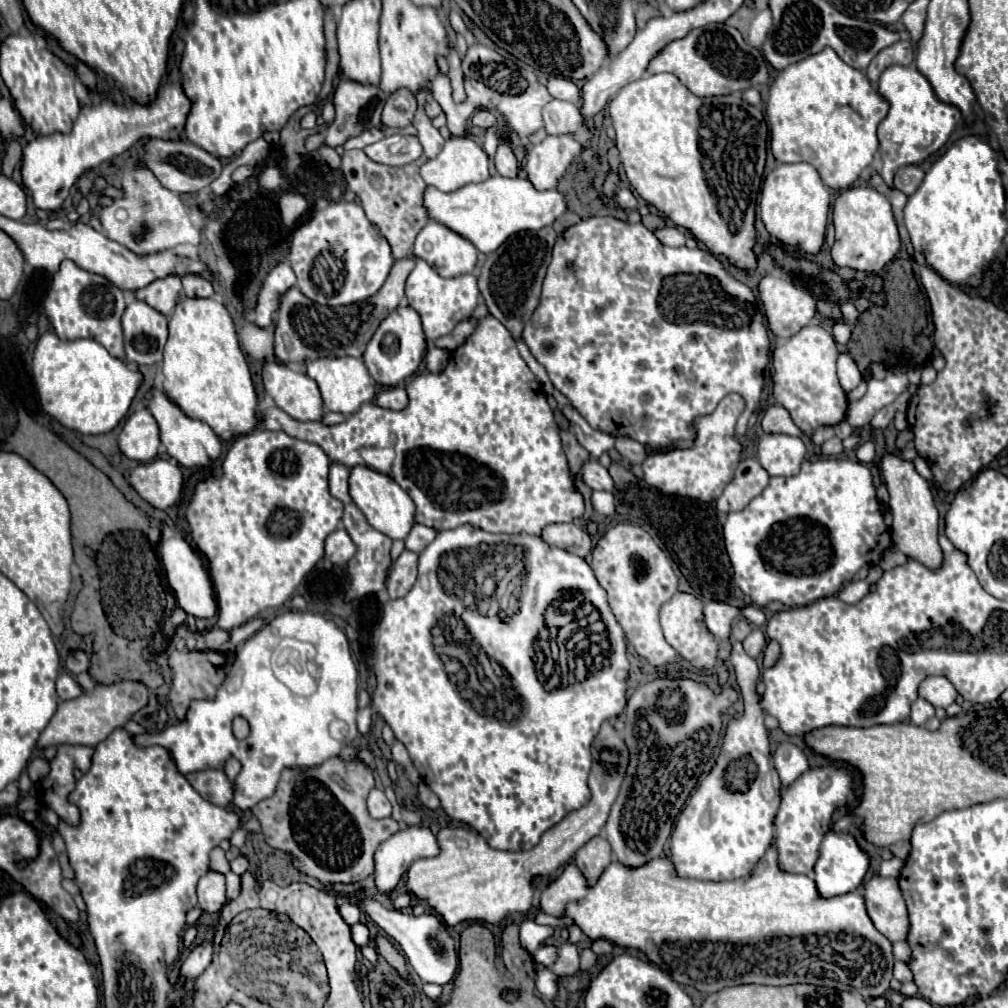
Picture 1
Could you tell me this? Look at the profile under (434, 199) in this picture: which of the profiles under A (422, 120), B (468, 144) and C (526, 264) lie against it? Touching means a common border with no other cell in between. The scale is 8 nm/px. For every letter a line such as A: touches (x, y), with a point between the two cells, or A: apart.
A: apart
B: touches (458, 188)
C: touches (515, 233)

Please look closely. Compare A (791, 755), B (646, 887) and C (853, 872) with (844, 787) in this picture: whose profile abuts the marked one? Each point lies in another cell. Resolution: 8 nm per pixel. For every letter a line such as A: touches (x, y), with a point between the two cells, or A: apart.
A: touches (796, 778)
B: touches (783, 869)
C: touches (819, 853)

